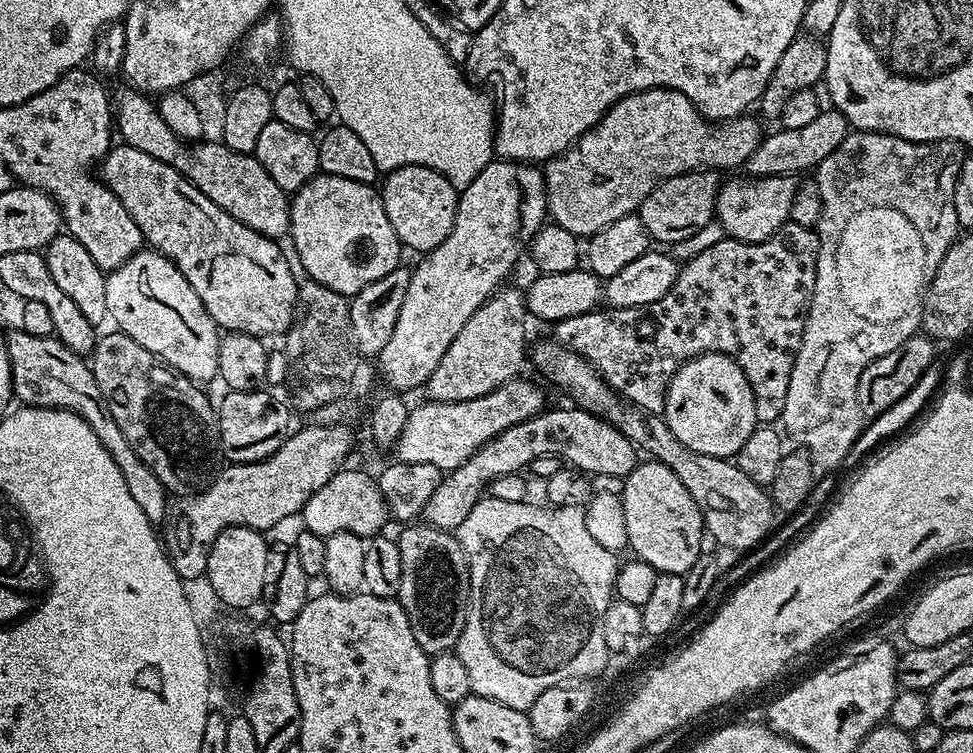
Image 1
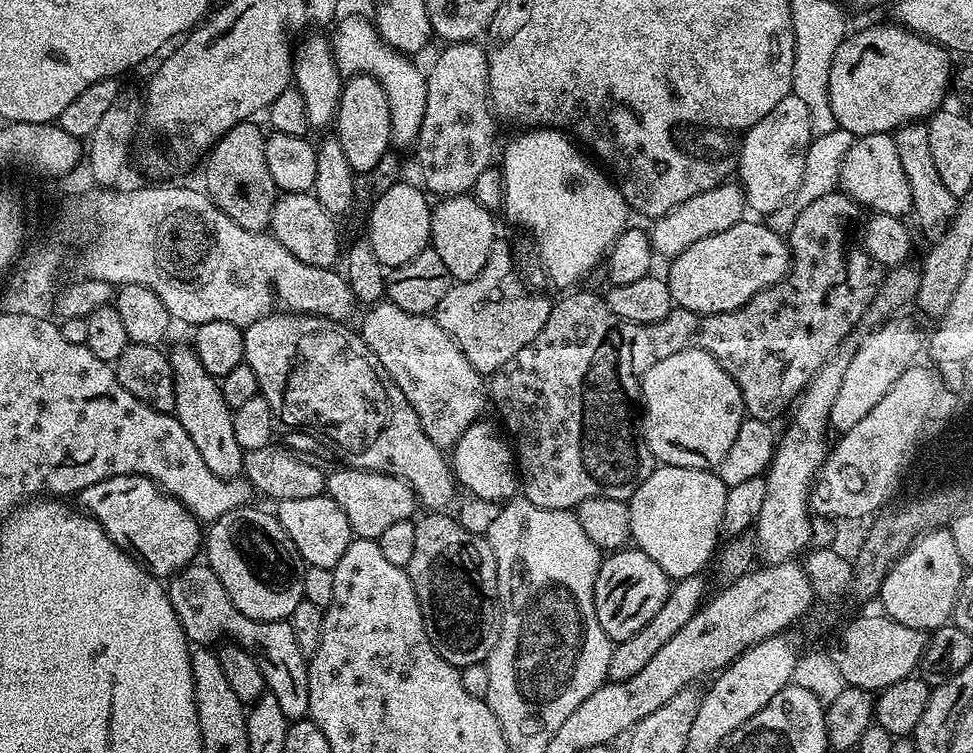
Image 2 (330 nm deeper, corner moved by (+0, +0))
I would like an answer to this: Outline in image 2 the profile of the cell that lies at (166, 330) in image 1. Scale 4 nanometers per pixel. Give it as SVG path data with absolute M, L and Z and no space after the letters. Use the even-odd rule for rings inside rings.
M184 346L181 352L172 352L172 373L174 374L174 394L176 395L176 421L190 434L190 442L202 454L202 462L227 480L235 480L244 470L244 448L238 446L232 421L233 409L229 408L223 397L223 390L217 377L210 375L206 366L198 362L198 354L191 347Z

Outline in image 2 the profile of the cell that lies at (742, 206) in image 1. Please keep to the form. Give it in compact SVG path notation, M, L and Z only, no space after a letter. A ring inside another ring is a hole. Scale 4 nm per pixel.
M879 132L855 137L842 162L838 188L857 204L872 212L907 217L912 210L910 182L906 182L906 170L902 170L902 161L898 159L895 135Z

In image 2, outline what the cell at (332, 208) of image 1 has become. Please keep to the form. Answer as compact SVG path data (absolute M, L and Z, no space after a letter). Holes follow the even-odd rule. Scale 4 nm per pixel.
M398 182L390 186L390 190L386 190L386 194L382 194L382 198L378 198L378 202L367 213L366 238L370 246L374 246L374 254L378 254L378 262L382 262L388 270L410 262L421 251L429 247L432 238L433 205L428 204L429 197L425 189L404 183Z

